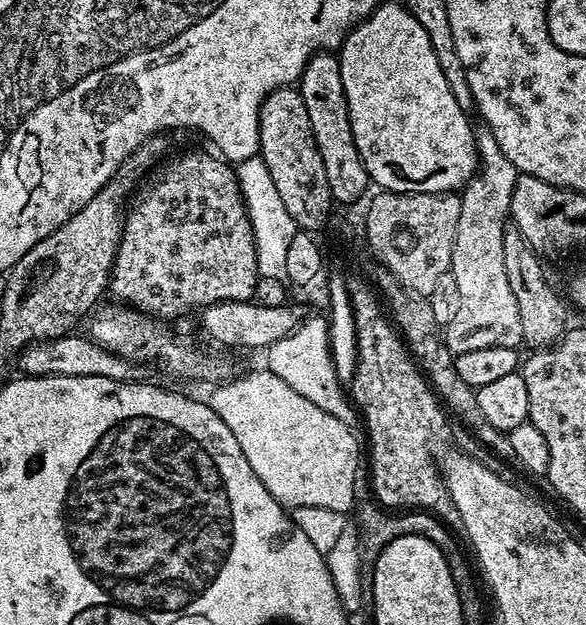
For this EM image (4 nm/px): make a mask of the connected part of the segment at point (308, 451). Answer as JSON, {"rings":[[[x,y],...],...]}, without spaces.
{"rings":[[[262,369],[236,379],[216,386],[207,402],[234,434],[267,491],[291,511],[316,505],[348,514],[356,504],[356,432],[300,396],[273,371]]]}

